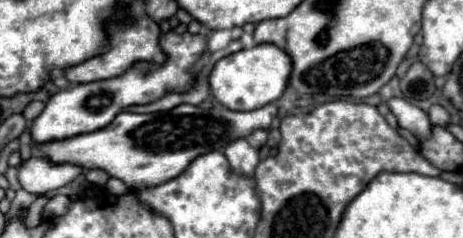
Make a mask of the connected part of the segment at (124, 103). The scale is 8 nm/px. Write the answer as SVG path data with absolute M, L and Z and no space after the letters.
M169 32L161 38L161 48L167 54L167 62L163 66L153 64L135 64L123 76L111 80L99 80L89 84L75 84L67 90L59 90L45 102L45 110L33 120L31 138L35 144L47 144L53 140L73 138L77 134L89 134L105 128L117 112L133 104L149 104L161 98L169 88L177 92L185 92L189 84L193 84L193 64L205 50L205 38L199 34L175 34Z

